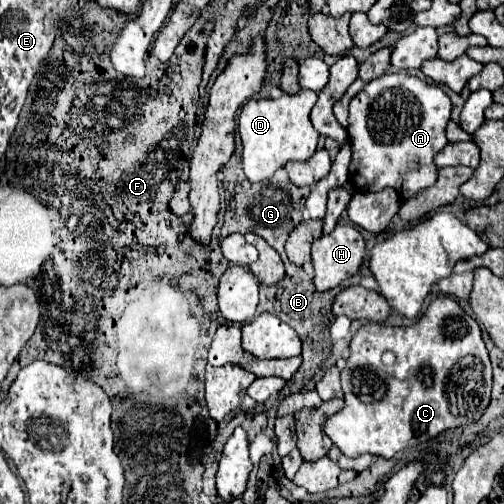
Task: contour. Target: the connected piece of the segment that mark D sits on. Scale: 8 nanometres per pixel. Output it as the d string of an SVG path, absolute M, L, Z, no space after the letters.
M301 89L281 99L251 99L239 115L239 137L243 143L243 169L249 181L265 181L289 161L307 161L317 151L319 133L313 129L309 113L317 103L317 93Z

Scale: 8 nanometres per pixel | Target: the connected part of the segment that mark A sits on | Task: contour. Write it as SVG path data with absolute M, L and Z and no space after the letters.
M385 73L379 79L367 83L349 105L349 145L351 145L351 165L349 181L359 193L375 193L383 189L395 189L403 201L417 197L423 189L437 183L437 167L433 157L447 145L447 123L451 119L451 99L439 85L429 85L419 77L409 73Z

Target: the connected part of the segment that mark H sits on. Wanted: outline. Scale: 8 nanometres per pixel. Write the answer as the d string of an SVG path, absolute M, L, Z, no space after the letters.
M337 225L331 235L323 235L313 245L317 291L335 289L341 281L359 273L365 259L365 239L349 225Z

